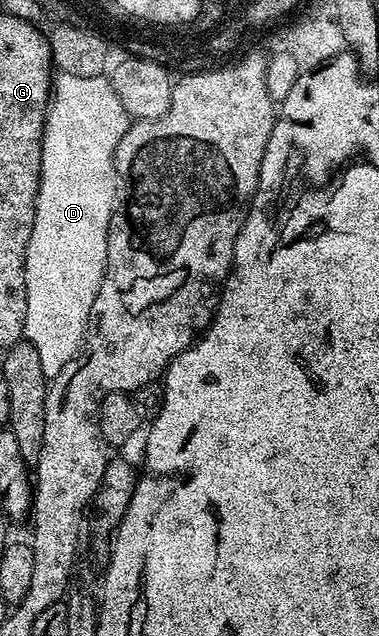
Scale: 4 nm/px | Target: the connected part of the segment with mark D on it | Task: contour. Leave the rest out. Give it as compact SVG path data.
M56 71L51 86L51 98L47 105L47 120L43 124L43 173L39 176L39 198L35 201L35 221L33 230L29 234L29 246L25 254L25 290L27 301L25 302L25 322L23 334L31 343L33 350L41 358L41 370L49 378L61 374L61 370L79 352L83 344L83 337L87 335L87 321L91 319L91 307L93 298L97 298L97 290L103 281L103 272L107 268L107 227L111 221L111 214L121 195L119 176L115 172L115 148L119 140L126 134L129 127L129 117L125 106L121 106L121 98L113 90L110 79L106 75L93 78L77 78L77 74L65 74Z

